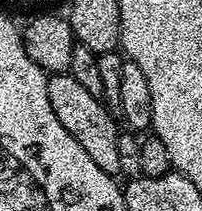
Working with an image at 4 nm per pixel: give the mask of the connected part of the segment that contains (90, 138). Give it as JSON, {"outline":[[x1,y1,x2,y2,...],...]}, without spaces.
{"outline":[[54,73,49,77,47,99,51,99,51,111,55,111,59,123,67,127,71,139,75,139,75,143,79,143,79,147,87,151,87,155,102,171,117,177,121,172,118,148,120,132,117,127,119,121,114,114,114,118,109,114,112,113,110,106,102,98,91,95,91,91,82,87,79,79,75,79,70,73]]}

